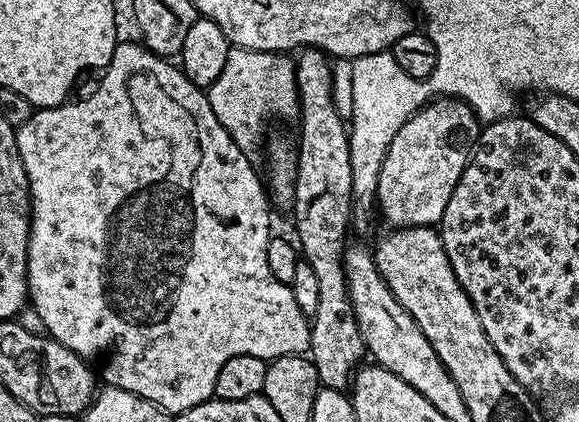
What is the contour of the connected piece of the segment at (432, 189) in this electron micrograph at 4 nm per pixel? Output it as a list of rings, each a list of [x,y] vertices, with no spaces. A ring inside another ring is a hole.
[[[436,98],[419,108],[410,119],[394,134],[382,170],[376,175],[376,204],[378,212],[392,228],[430,228],[439,225],[445,219],[444,212],[449,211],[450,194],[462,178],[472,150],[480,139],[482,122],[465,100]]]

